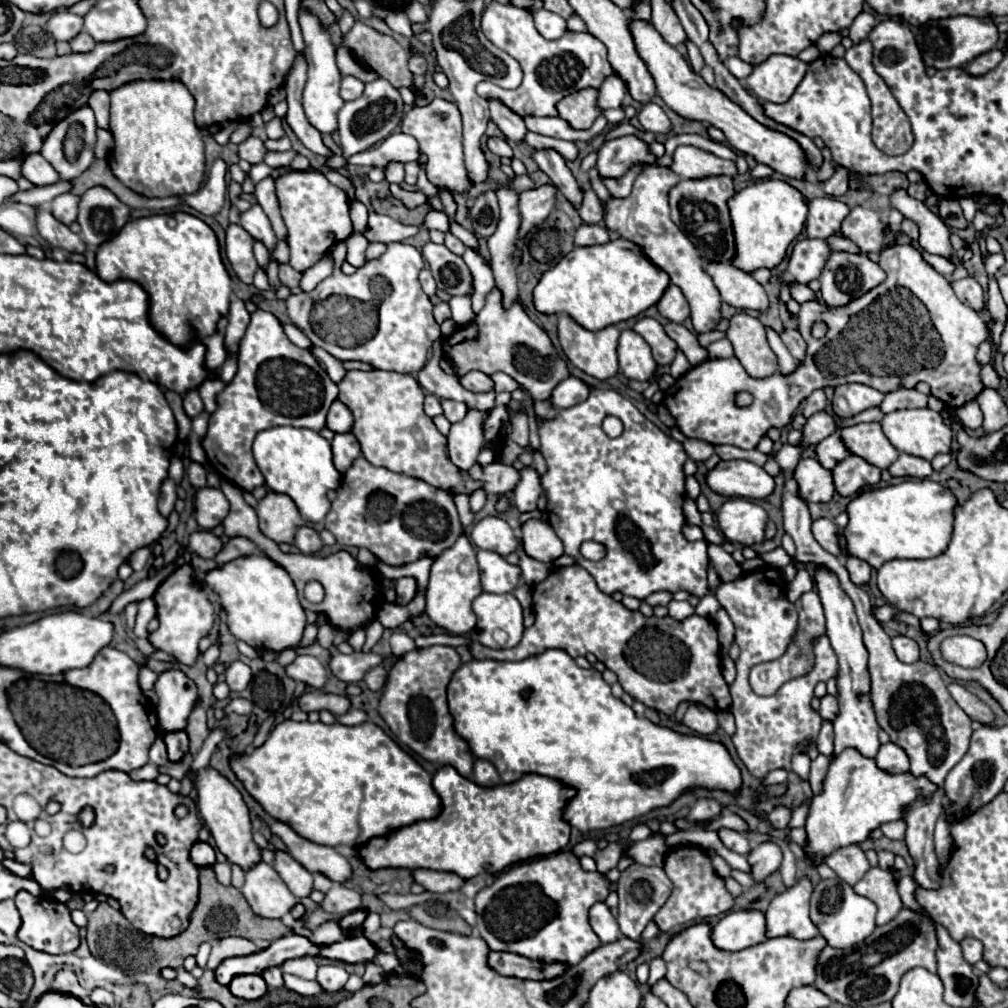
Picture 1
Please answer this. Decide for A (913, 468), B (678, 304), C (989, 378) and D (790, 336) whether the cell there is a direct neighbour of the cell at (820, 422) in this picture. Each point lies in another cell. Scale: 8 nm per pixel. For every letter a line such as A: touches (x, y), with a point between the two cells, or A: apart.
A: apart
B: apart
C: apart
D: apart

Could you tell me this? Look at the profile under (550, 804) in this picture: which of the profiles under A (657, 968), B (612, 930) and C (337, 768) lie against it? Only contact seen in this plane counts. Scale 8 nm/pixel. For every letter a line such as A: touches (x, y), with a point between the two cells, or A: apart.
A: apart
B: apart
C: touches (410, 823)

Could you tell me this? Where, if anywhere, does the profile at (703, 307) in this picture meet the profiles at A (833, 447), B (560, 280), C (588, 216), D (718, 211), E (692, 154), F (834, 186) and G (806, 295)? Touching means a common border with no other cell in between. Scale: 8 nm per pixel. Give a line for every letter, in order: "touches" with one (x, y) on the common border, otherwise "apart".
A: apart
B: touches (646, 256)
C: touches (604, 213)
D: touches (679, 227)
E: touches (675, 172)
F: apart
G: apart

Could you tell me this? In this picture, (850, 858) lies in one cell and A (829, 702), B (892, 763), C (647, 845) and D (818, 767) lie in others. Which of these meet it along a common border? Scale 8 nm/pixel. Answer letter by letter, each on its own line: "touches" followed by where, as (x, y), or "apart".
A: apart
B: apart
C: apart
D: apart

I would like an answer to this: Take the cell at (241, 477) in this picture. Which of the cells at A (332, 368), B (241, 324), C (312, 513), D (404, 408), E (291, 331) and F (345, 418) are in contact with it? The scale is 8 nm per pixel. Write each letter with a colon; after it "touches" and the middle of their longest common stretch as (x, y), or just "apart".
A: touches (322, 366)
B: touches (244, 334)
C: touches (266, 429)
D: touches (338, 391)
E: touches (291, 340)
F: touches (328, 411)

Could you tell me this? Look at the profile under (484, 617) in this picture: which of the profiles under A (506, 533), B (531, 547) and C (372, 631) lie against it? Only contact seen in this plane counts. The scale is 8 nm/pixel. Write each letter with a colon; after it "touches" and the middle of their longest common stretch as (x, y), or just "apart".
A: apart
B: apart
C: apart

